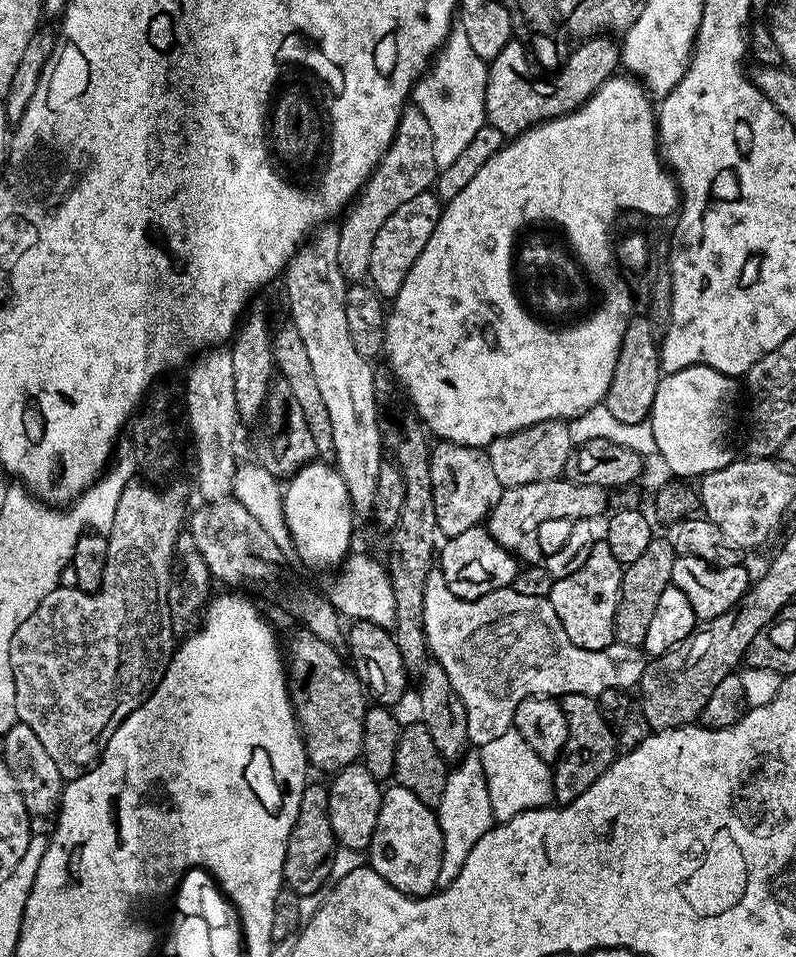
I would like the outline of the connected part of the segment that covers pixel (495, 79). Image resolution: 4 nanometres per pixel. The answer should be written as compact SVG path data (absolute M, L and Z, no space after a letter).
M597 34L575 45L567 53L568 61L559 65L560 73L543 80L532 69L532 60L524 49L525 41L514 38L502 46L502 54L488 64L488 85L484 115L506 138L515 138L546 120L556 120L589 100L621 67L621 45L608 34Z

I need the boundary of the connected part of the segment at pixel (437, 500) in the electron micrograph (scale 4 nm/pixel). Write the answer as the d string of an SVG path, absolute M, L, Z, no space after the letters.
M440 440L431 445L431 456L426 460L426 480L433 490L437 533L447 538L483 525L494 510L501 494L501 486L484 448L471 448Z

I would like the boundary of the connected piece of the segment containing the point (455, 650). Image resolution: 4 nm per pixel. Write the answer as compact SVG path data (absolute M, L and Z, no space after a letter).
M433 566L426 578L423 613L428 650L431 659L446 670L446 678L450 678L450 686L454 686L458 698L462 698L462 706L466 706L468 739L476 746L494 742L494 738L510 731L514 710L518 710L518 702L526 698L559 698L566 694L598 697L602 690L611 688L632 690L639 685L644 673L646 656L640 648L613 643L605 649L580 649L566 636L548 598L516 591L515 587L503 588L482 598L463 600L446 586L446 578L442 578L439 567Z

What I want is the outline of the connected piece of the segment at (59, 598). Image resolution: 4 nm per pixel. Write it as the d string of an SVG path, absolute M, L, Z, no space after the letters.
M132 482L121 494L118 500L117 514L113 518L113 528L109 530L108 549L106 550L106 570L102 576L102 586L96 592L84 592L78 587L58 587L50 594L46 594L46 598L42 598L42 602L38 606L38 610L34 610L34 614L30 614L30 618L26 618L26 622L22 622L22 626L18 626L17 632L14 634L14 642L10 642L10 670L14 670L14 694L16 695L16 718L19 723L30 726L30 730L34 730L34 735L42 742L42 747L50 753L50 758L54 758L54 766L58 766L60 777L65 782L76 780L83 772L87 772L97 760L100 759L101 752L104 751L106 742L110 742L110 738L114 738L114 734L118 730L118 726L122 726L122 722L126 722L126 718L130 718L130 714L134 714L134 710L138 710L138 706L142 706L142 702L146 702L150 698L150 694L158 686L158 682L162 682L162 678L166 674L169 662L172 661L172 654L174 651L174 633L172 630L172 623L170 622L170 606L166 606L166 590L168 589L168 579L172 573L172 548L176 544L176 538L182 531L182 525L186 520L186 512L184 516L184 494L178 488L170 488L166 492L159 492L156 488L151 488L148 484L138 484L139 482Z

